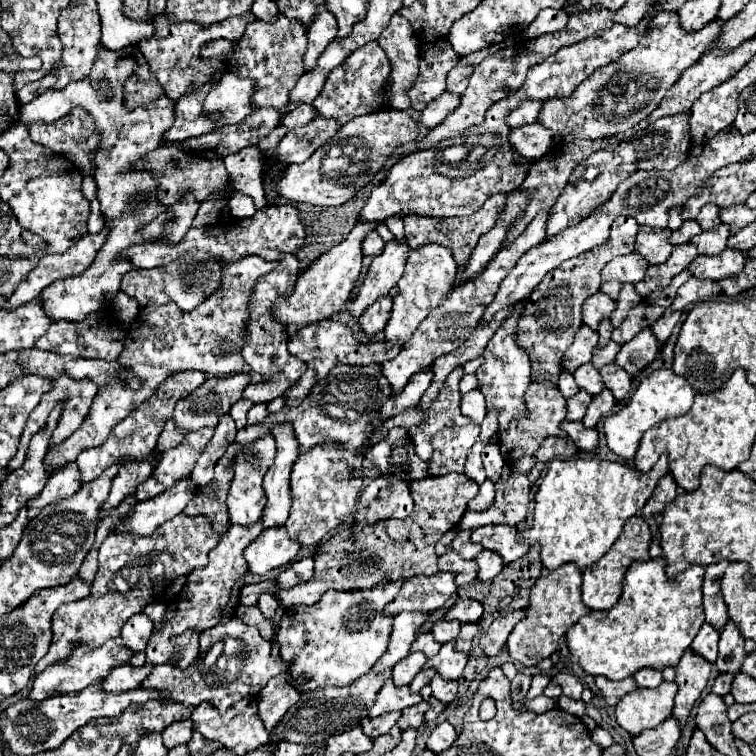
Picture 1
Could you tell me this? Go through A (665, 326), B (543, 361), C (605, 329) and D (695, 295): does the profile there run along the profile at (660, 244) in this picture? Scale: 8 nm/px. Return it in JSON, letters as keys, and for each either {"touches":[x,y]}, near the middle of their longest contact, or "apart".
{"A":"apart","B":{"touches":[635,237]},"C":"apart","D":"apart"}

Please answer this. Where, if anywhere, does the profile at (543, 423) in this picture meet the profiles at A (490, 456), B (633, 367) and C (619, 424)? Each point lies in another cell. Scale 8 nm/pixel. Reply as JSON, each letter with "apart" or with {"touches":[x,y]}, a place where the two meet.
{"A":{"touches":[501,453]},"B":"apart","C":"apart"}

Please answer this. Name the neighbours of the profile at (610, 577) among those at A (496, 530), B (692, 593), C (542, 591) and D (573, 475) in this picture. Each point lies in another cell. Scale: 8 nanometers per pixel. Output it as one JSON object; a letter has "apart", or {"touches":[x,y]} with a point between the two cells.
{"A":"apart","B":{"touches":[623,584]},"C":{"touches":[581,593]},"D":{"touches":[613,543]}}

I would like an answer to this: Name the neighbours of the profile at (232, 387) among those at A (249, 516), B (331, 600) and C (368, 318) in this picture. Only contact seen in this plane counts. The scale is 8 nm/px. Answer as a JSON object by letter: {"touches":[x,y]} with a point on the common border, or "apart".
{"A":"apart","B":"apart","C":"apart"}

